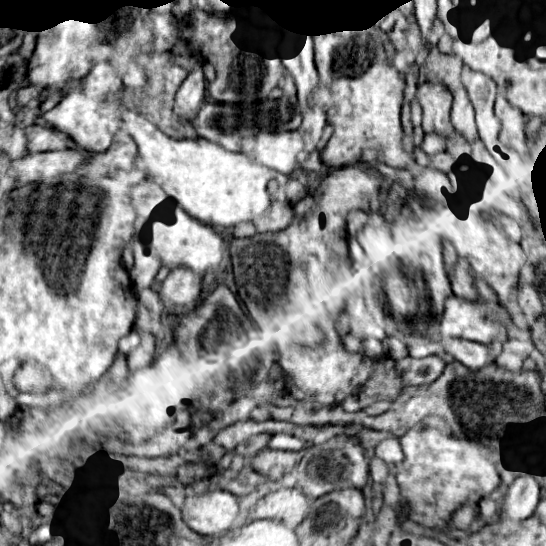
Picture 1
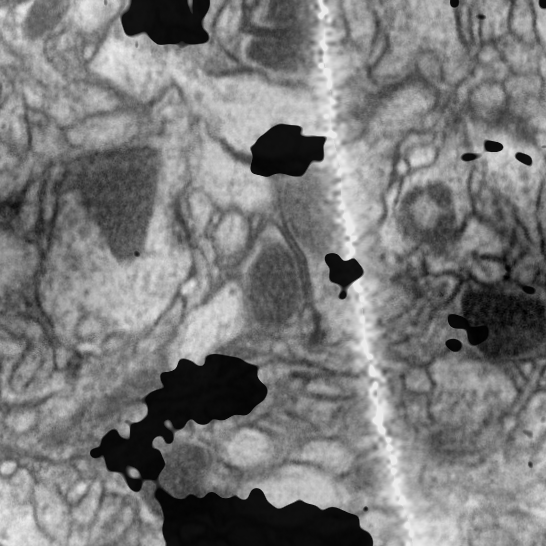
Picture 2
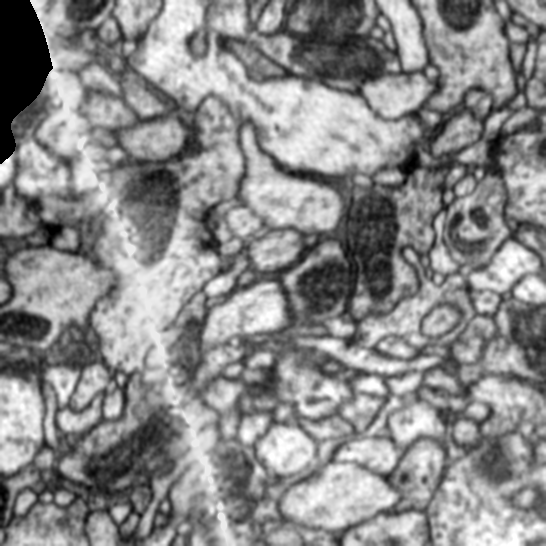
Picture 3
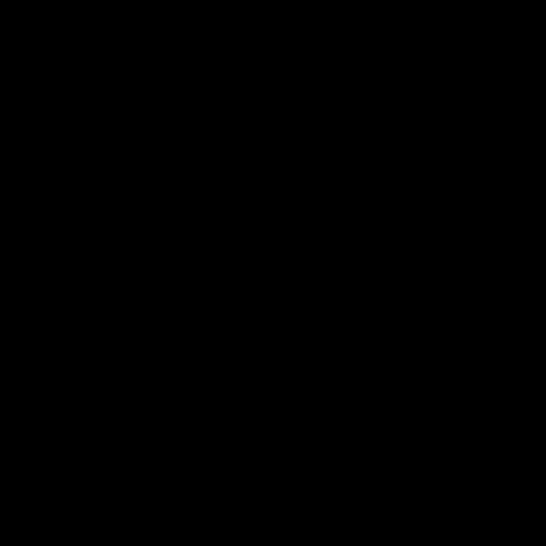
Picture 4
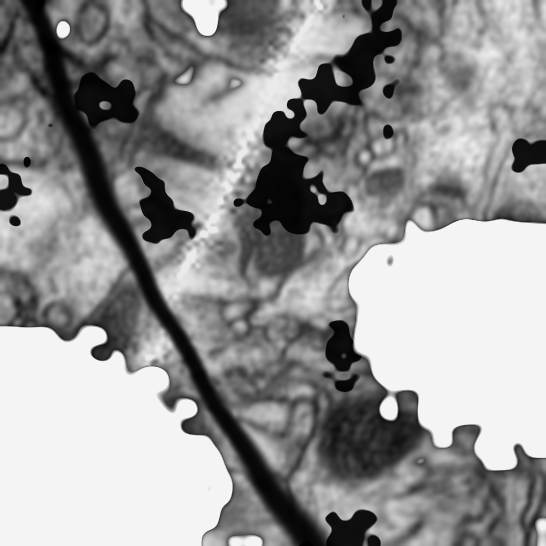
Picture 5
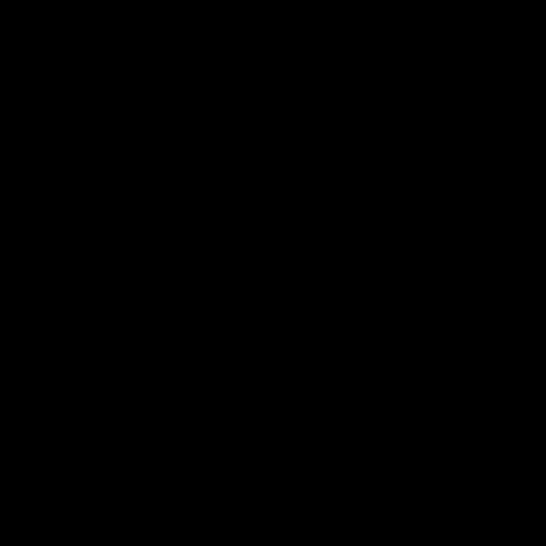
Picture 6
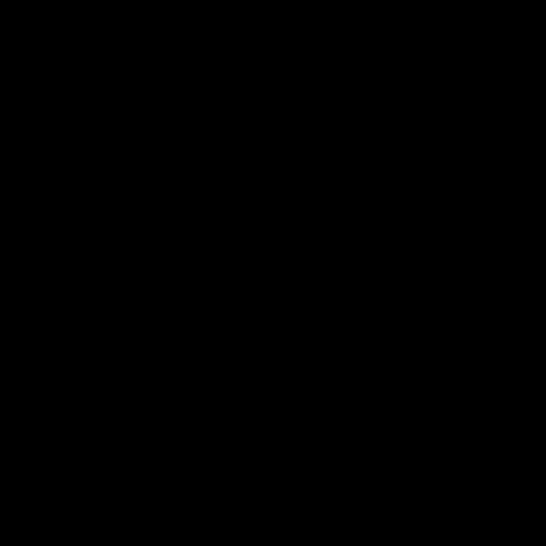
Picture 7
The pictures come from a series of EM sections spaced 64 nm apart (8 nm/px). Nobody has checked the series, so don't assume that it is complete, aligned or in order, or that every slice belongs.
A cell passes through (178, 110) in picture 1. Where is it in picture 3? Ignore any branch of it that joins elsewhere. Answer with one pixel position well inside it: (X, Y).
(272, 21)

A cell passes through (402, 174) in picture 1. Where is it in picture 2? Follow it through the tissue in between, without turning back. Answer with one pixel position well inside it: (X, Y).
(429, 69)

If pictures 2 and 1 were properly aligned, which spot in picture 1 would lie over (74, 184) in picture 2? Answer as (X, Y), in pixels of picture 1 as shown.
(14, 209)

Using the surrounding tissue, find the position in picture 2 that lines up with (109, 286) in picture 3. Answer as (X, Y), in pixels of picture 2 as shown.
(66, 264)

